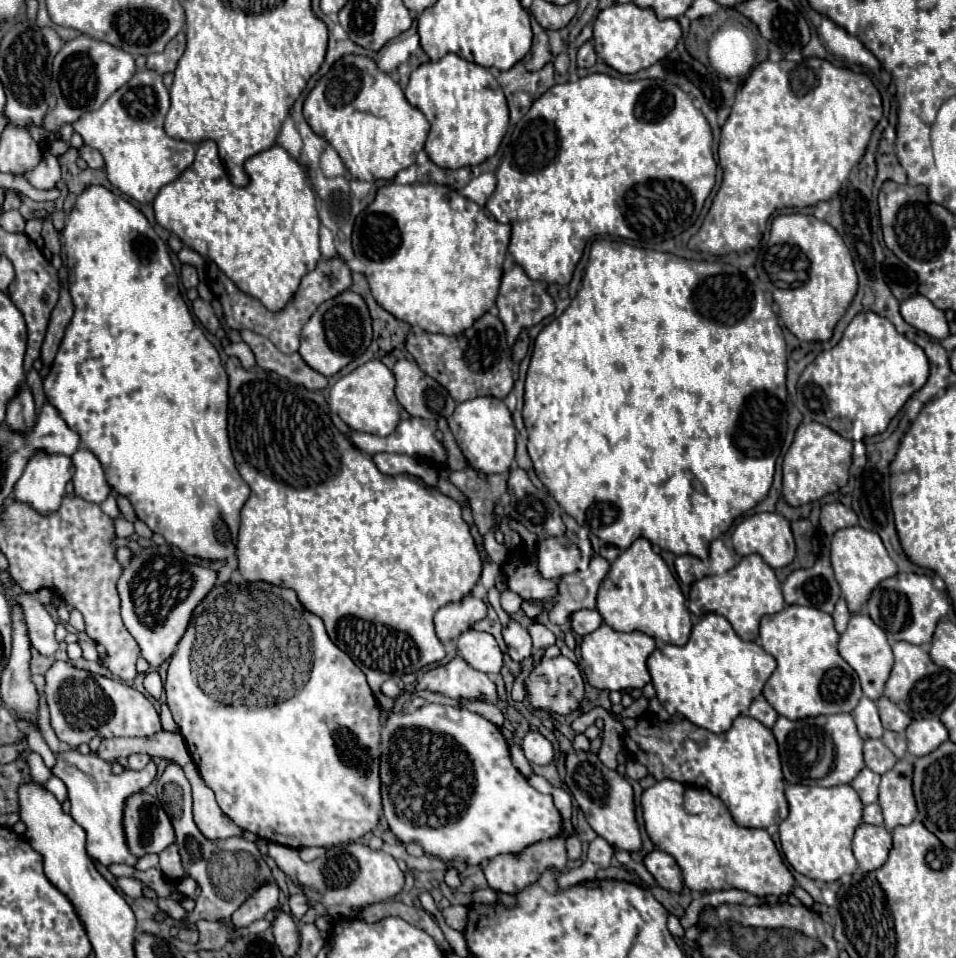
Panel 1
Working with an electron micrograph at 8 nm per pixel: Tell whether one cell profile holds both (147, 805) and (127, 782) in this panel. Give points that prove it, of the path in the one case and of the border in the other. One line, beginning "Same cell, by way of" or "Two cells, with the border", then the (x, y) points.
Two cells, with the border (140, 857), (135, 856), (130, 851), (129, 845), (126, 843), (125, 829), (122, 821), (127, 798), (137, 794), (137, 792), (142, 793)

